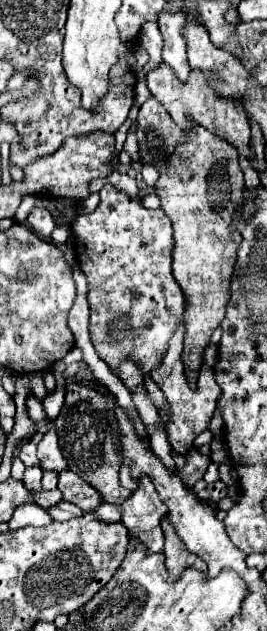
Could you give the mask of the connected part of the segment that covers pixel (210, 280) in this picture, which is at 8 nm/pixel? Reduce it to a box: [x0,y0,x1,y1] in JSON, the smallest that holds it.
[154,127,244,389]

